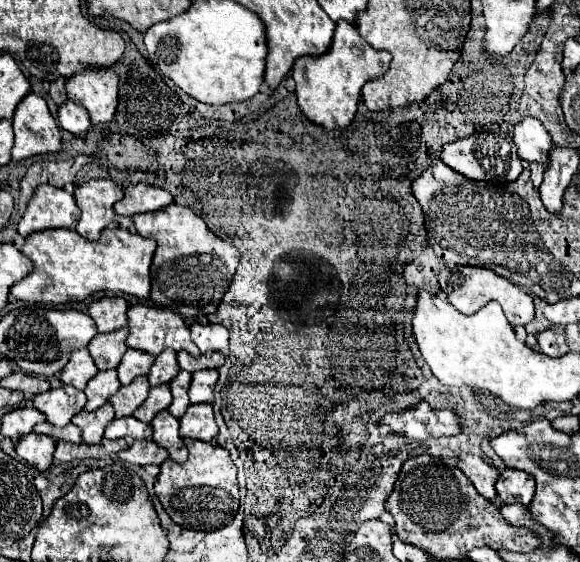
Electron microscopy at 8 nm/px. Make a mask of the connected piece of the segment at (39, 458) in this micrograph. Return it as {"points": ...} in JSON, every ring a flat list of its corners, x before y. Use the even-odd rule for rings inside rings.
{"points":[[30,432,28,436,22,436,16,444,16,452,22,460,26,460,36,470,48,470,52,464,52,452,54,452,54,440]]}

